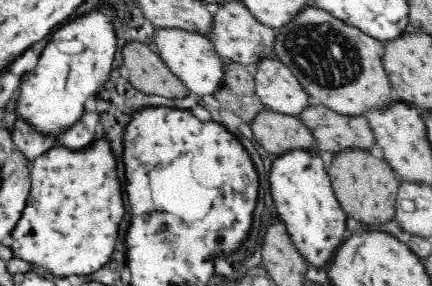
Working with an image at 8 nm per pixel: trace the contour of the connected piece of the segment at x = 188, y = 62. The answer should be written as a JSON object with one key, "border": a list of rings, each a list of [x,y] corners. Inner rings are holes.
{"border":[[[176,26],[152,30],[153,43],[160,59],[192,92],[198,95],[214,94],[221,86],[224,59],[210,45],[206,36]]]}

